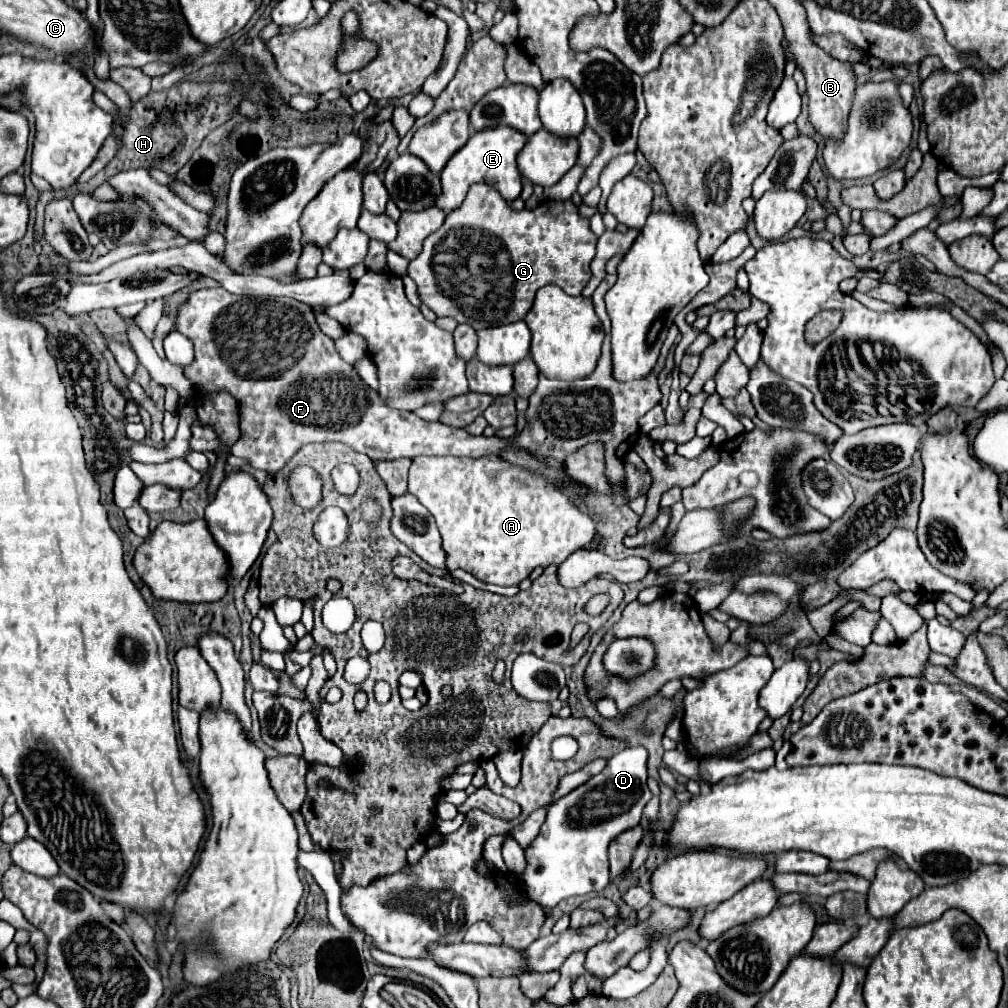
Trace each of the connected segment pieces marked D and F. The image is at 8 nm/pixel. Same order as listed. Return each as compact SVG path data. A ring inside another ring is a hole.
M642 746L624 748L614 754L606 768L548 806L540 834L526 848L524 890L536 890L536 902L554 908L570 896L600 892L608 882L608 844L620 832L638 826L652 792L646 786L646 758Z
M204 288L192 292L188 302L180 308L176 326L180 334L188 336L194 342L196 358L184 370L186 378L192 380L196 396L202 392L220 392L228 390L240 410L240 440L232 446L236 456L248 458L252 468L276 474L284 464L310 442L344 442L356 452L362 452L376 460L396 460L396 458L414 458L418 454L428 456L470 456L480 458L488 454L500 454L508 440L472 436L462 428L452 428L440 422L426 422L414 412L404 412L390 408L376 390L368 388L366 382L358 376L354 366L346 364L340 354L336 354L334 340L328 338L316 324L314 312L310 306L296 302L288 296L236 296L224 288Z

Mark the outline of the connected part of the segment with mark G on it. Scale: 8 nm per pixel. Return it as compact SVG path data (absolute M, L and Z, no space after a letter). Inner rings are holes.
M476 184L468 190L462 206L448 212L442 228L424 240L424 250L410 262L408 276L416 282L422 304L432 308L436 316L452 316L458 322L466 322L480 330L522 320L532 308L536 290L544 284L556 284L570 296L580 296L592 274L590 260L596 254L596 242L598 236L570 200L550 200L534 210L524 208L516 212L496 190L492 190L492 186ZM460 228L474 232L470 242L476 242L478 234L492 236L492 240L488 240L490 246L486 246L484 252L476 246L468 250L468 254L496 254L494 268L472 262L472 256L458 270L436 264L436 246L448 232Z

